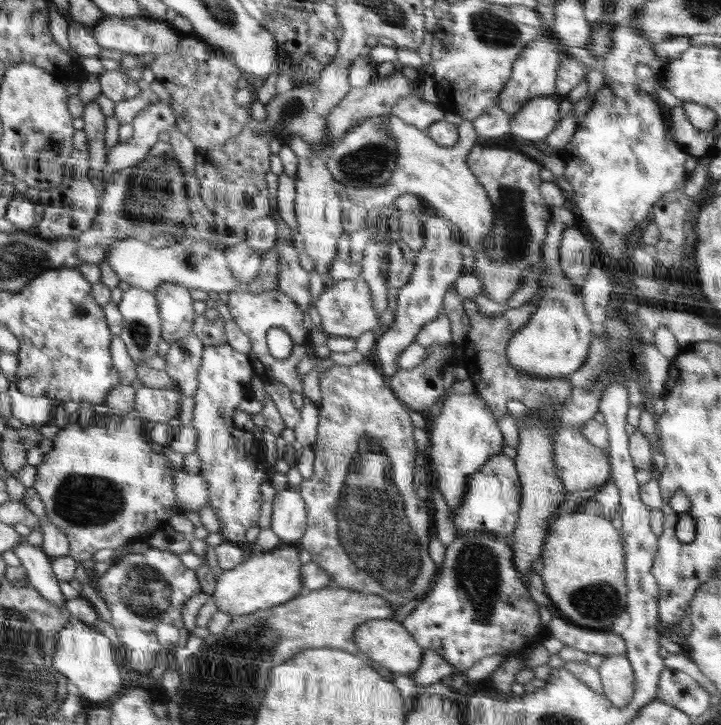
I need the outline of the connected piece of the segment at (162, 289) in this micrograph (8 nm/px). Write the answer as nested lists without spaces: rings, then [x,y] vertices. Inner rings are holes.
[[[174,283],[161,284],[152,292],[157,298],[162,339],[170,346],[192,329],[197,315],[192,307],[195,300],[189,289]]]

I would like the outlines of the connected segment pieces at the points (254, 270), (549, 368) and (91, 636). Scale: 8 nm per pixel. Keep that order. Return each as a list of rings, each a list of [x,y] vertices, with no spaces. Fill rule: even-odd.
[[[246,242],[228,247],[224,254],[231,271],[244,287],[259,273],[261,254]]]
[[[559,269],[540,276],[538,303],[531,319],[509,340],[507,359],[525,375],[540,379],[566,379],[584,363],[589,351],[593,326],[584,308],[581,291]]]
[[[71,618],[57,634],[53,667],[67,678],[70,688],[86,699],[96,703],[104,702],[123,688],[118,665],[116,650],[110,639],[99,631],[95,624],[89,625]]]

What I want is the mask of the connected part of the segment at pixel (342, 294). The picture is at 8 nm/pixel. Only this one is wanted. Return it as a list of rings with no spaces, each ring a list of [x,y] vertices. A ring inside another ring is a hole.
[[[360,278],[340,280],[327,285],[324,291],[314,301],[316,312],[321,318],[321,327],[330,336],[343,336],[358,338],[360,334],[373,329],[377,332],[380,314],[371,303],[371,290],[369,285]]]

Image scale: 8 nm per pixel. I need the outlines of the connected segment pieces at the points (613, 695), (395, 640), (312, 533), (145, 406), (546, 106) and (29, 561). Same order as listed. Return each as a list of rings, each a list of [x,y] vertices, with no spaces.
[[[605,655],[597,671],[603,684],[604,699],[618,708],[628,706],[635,693],[635,676],[626,655]]]
[[[372,619],[355,628],[354,640],[358,655],[366,663],[380,664],[394,674],[412,675],[418,670],[424,649],[417,644],[414,637],[400,621],[392,619]]]
[[[361,362],[355,366],[335,365],[320,375],[321,400],[318,403],[319,421],[317,427],[317,440],[312,447],[314,451],[314,473],[310,479],[303,480],[298,488],[300,496],[305,503],[307,525],[305,533],[300,539],[300,546],[308,550],[312,556],[312,562],[318,564],[322,571],[331,576],[330,586],[358,591],[367,595],[378,595],[393,605],[402,605],[421,598],[426,594],[431,578],[438,572],[436,564],[429,556],[429,528],[430,516],[426,501],[422,500],[414,491],[414,471],[417,469],[415,458],[418,454],[416,441],[413,435],[412,420],[408,414],[407,406],[394,394],[388,380],[379,368],[368,362]]]
[[[143,386],[135,389],[134,413],[139,413],[143,420],[153,423],[168,423],[173,418],[178,418],[180,413],[179,390],[170,388],[150,388]]]
[[[554,96],[530,99],[511,118],[510,132],[518,139],[526,142],[545,139],[560,119],[559,100]]]
[[[26,538],[11,548],[26,569],[30,586],[34,587],[44,598],[54,606],[64,607],[66,599],[60,591],[60,583],[53,574],[50,557],[40,546],[28,544]]]

